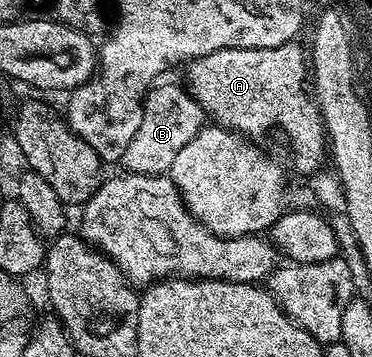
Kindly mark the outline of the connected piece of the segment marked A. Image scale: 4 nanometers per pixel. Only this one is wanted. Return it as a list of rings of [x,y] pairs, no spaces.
[[[294,40],[279,44],[279,48],[223,48],[202,58],[194,58],[188,63],[184,81],[193,99],[204,108],[206,115],[216,125],[239,134],[250,140],[260,139],[260,134],[278,126],[289,137],[293,145],[293,166],[301,174],[313,174],[327,162],[327,135],[325,122],[321,118],[321,107],[314,95],[307,89],[307,50]]]

